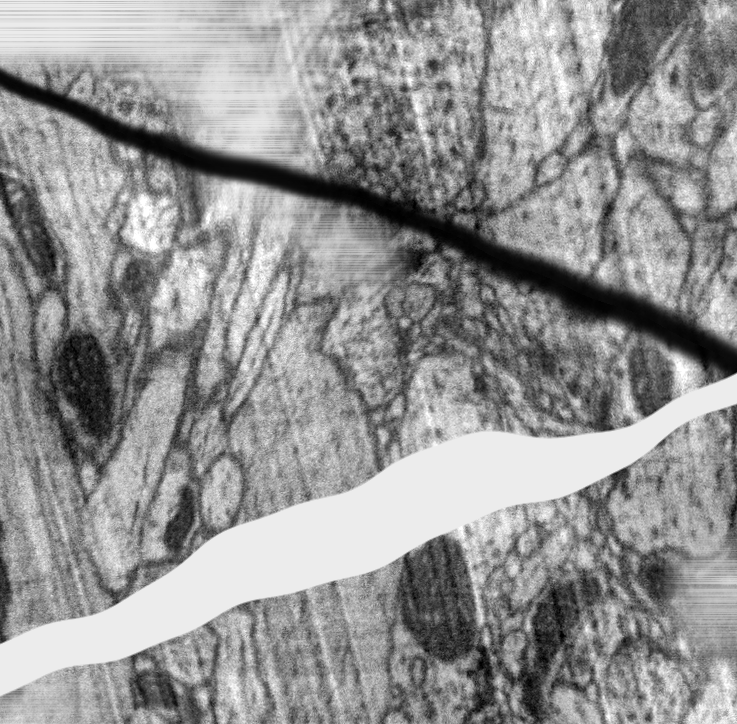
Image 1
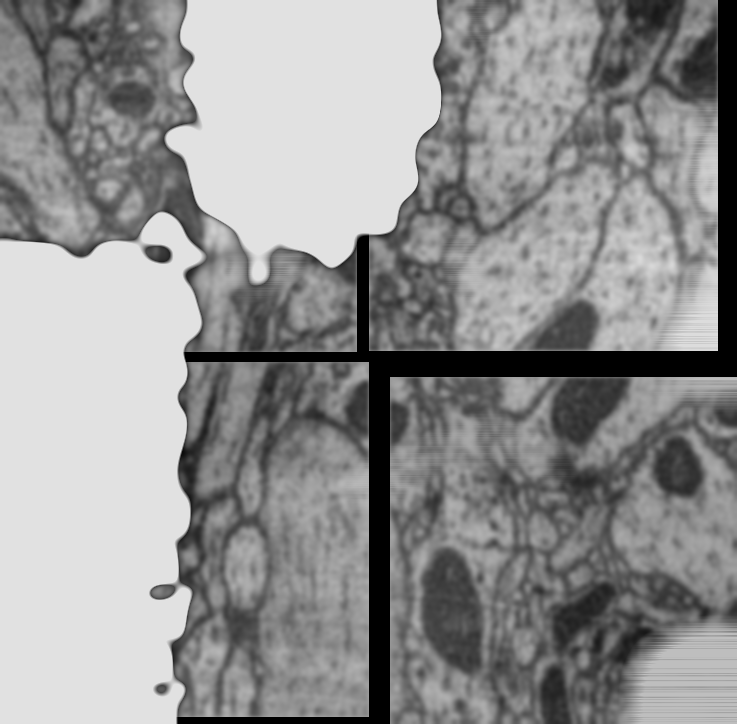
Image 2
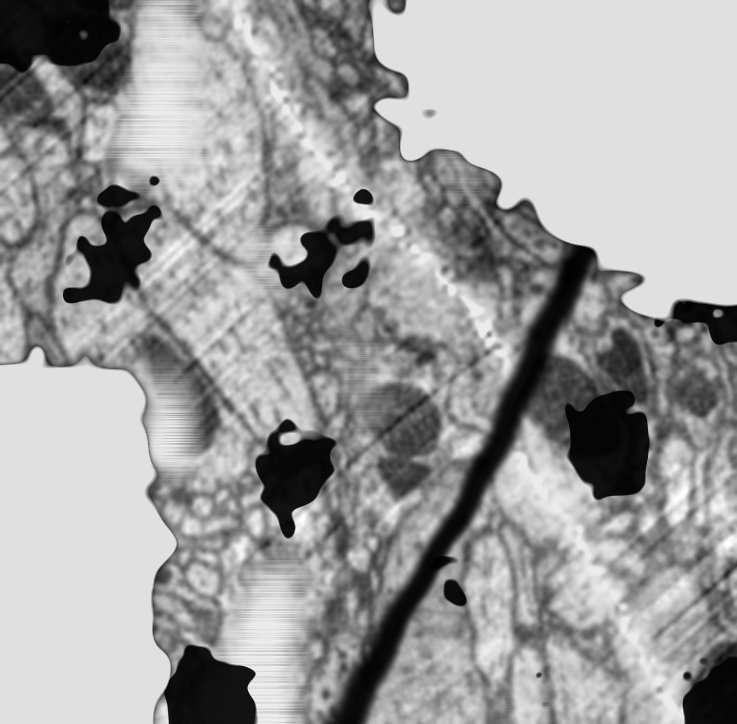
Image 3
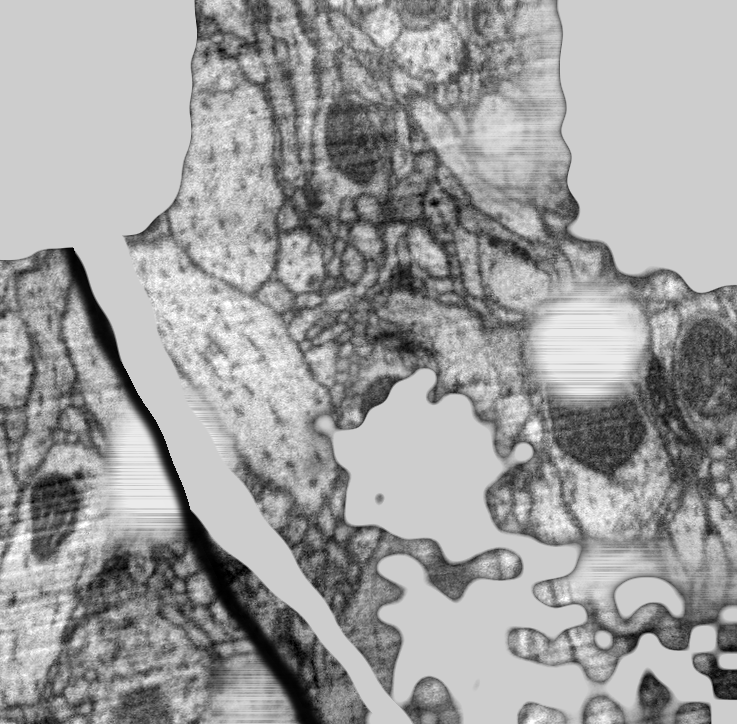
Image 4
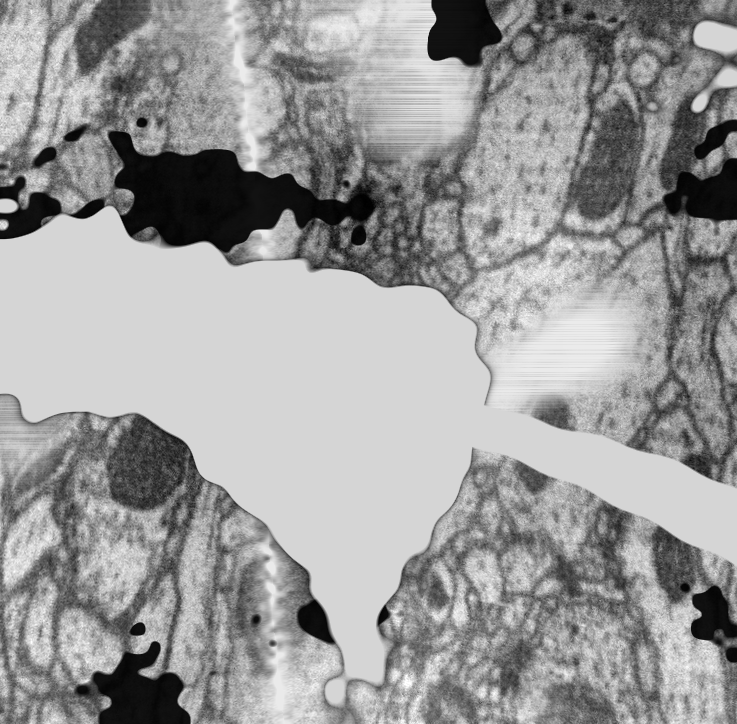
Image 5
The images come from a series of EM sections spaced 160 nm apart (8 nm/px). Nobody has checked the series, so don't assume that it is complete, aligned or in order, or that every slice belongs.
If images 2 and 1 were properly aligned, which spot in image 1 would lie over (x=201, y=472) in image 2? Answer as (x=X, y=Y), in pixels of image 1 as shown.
(x=177, y=443)

